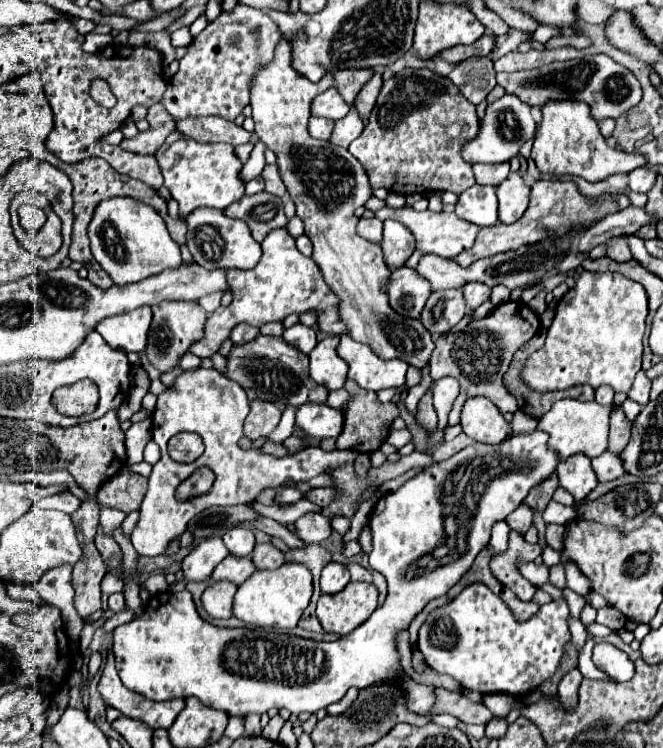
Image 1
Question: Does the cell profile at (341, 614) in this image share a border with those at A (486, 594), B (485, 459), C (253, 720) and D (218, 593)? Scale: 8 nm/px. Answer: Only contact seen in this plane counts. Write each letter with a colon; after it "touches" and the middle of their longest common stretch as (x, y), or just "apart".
A: apart
B: touches (361, 624)
C: apart
D: apart

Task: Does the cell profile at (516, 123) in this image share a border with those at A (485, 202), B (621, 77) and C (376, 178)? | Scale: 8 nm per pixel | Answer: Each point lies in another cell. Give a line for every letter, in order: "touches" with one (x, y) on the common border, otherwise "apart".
A: apart
B: touches (519, 99)
C: touches (464, 143)

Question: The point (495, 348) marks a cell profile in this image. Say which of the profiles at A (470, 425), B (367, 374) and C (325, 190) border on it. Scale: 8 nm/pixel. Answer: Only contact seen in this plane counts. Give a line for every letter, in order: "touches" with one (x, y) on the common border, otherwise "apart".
A: touches (483, 397)
B: apart
C: touches (433, 350)

